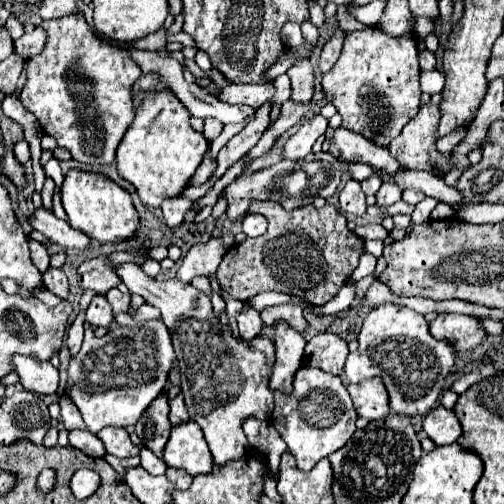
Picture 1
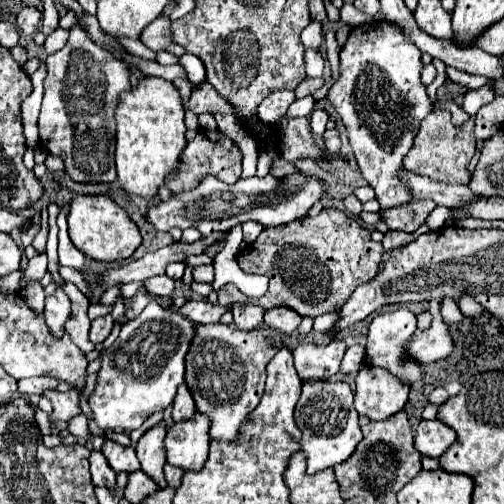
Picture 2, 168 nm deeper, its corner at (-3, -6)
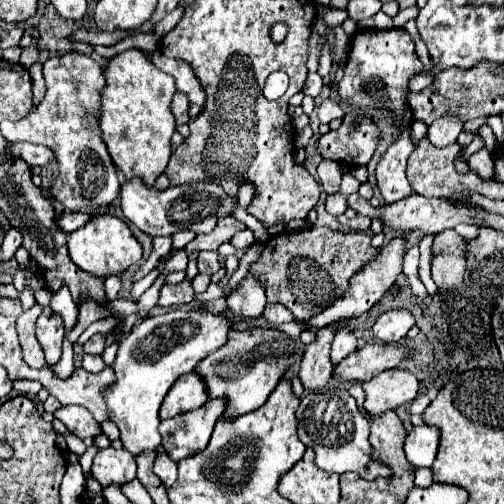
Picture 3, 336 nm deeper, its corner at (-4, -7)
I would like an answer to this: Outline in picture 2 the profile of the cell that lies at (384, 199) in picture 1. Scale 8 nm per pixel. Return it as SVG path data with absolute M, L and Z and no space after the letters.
M392 22L356 26L340 52L340 80L328 92L328 102L346 126L358 166L384 210L400 206L412 196L408 184L400 180L402 160L414 144L420 122L432 112L426 86L420 80L420 56L422 52L410 36Z

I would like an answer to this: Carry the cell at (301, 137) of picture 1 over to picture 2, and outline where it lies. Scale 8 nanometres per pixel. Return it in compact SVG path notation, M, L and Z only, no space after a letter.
M314 110L310 114L310 126L312 126L312 132L318 136L318 134L324 134L326 130L326 122L328 122L328 112L326 110Z

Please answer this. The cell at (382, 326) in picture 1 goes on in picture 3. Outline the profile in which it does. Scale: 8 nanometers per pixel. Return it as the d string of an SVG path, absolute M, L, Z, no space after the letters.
M395 309L377 317L373 325L373 333L379 341L393 343L393 341L401 341L413 325L415 325L415 319L409 311Z

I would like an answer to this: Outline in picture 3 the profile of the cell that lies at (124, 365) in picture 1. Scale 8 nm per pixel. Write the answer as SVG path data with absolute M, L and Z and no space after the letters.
M171 309L163 315L139 321L133 331L121 339L113 365L117 379L111 387L103 389L103 399L107 403L109 421L119 427L121 441L127 451L139 455L159 447L159 407L165 395L181 375L191 373L203 357L227 341L231 325L231 319L223 319L207 311Z

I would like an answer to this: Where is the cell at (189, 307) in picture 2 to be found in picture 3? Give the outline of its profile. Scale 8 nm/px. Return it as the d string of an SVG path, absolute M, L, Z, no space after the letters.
M107 317L101 320L98 320L92 323L79 337L77 343L83 345L91 336L95 333L103 333L107 334L112 331L116 325L118 324L118 320L114 317Z

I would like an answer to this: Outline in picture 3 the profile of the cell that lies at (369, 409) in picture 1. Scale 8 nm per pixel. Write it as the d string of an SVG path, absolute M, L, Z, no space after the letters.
M389 369L369 381L363 381L361 385L365 391L363 407L371 415L383 415L383 411L391 411L401 407L403 403L411 403L417 395L419 381L407 369Z

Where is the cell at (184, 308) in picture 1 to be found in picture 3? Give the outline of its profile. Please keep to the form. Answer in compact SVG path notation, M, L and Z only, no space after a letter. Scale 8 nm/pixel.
M235 327L229 331L227 343L219 349L215 349L199 367L195 367L195 373L205 381L209 399L225 399L227 407L223 413L223 419L235 419L239 415L251 413L257 407L261 407L283 373L301 361L305 353L305 345L297 339L291 339L283 331L275 329L263 329L253 327L247 331L237 331Z

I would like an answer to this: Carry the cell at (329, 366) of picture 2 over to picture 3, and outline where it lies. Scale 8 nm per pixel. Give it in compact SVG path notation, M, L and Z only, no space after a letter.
M339 327L333 343L331 343L331 363L337 365L341 363L347 355L351 355L357 349L357 339L353 335L353 331L349 331L347 327Z

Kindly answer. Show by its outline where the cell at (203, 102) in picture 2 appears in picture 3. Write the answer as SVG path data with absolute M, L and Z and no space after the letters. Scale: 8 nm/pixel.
M181 91L175 93L171 109L173 109L173 115L177 119L177 125L179 123L187 123L187 119L189 119L189 99L187 99L185 93L181 93Z

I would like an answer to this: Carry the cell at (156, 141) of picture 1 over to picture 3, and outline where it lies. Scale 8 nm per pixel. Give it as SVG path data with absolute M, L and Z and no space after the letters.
M129 49L113 57L105 67L105 77L107 87L101 93L101 131L109 155L127 181L143 179L143 183L153 185L155 179L165 171L171 157L171 135L175 133L175 115L171 111L171 99L177 91L175 79L157 69L139 49Z

